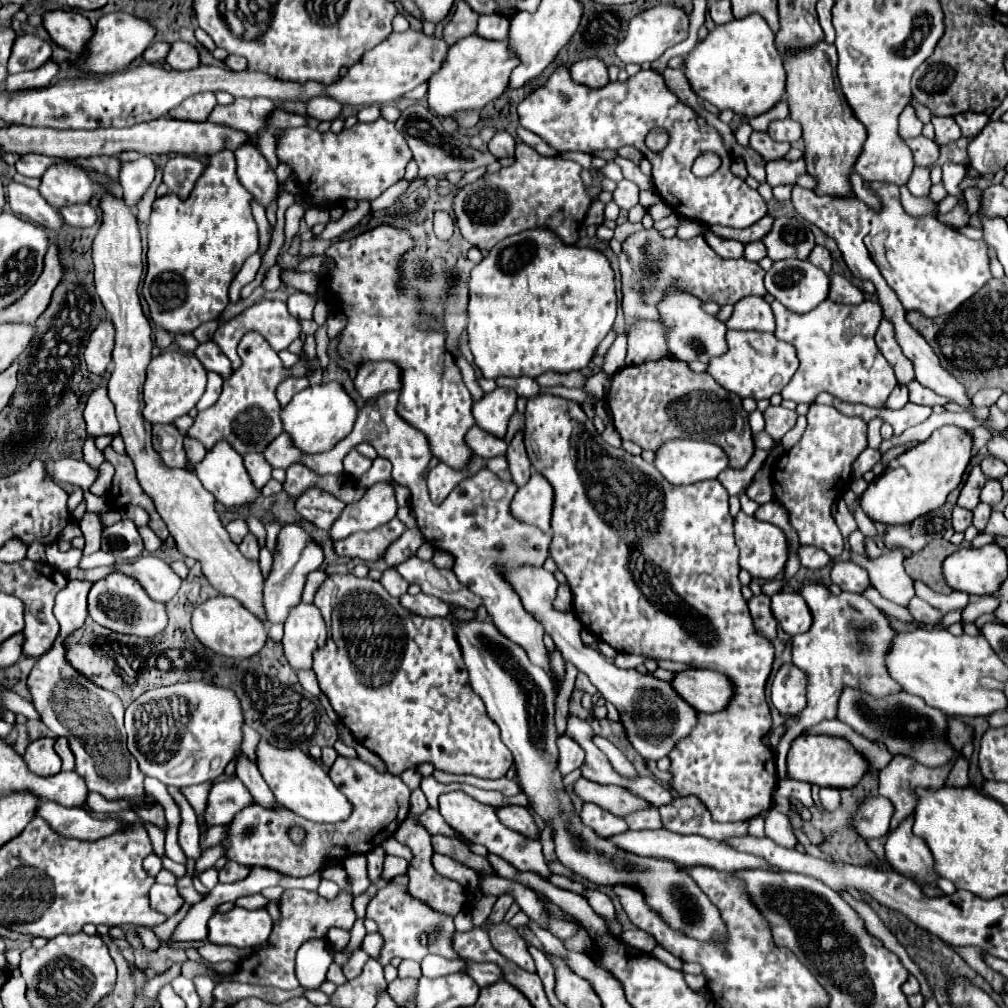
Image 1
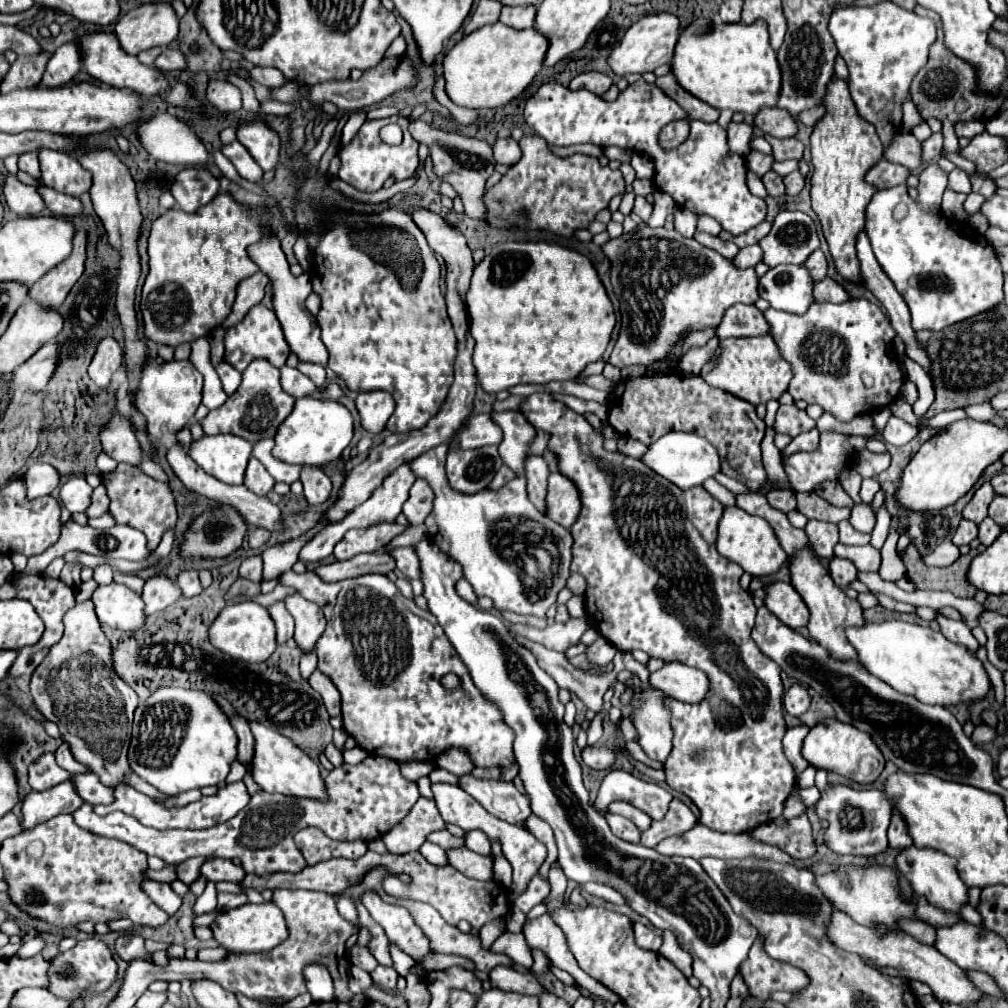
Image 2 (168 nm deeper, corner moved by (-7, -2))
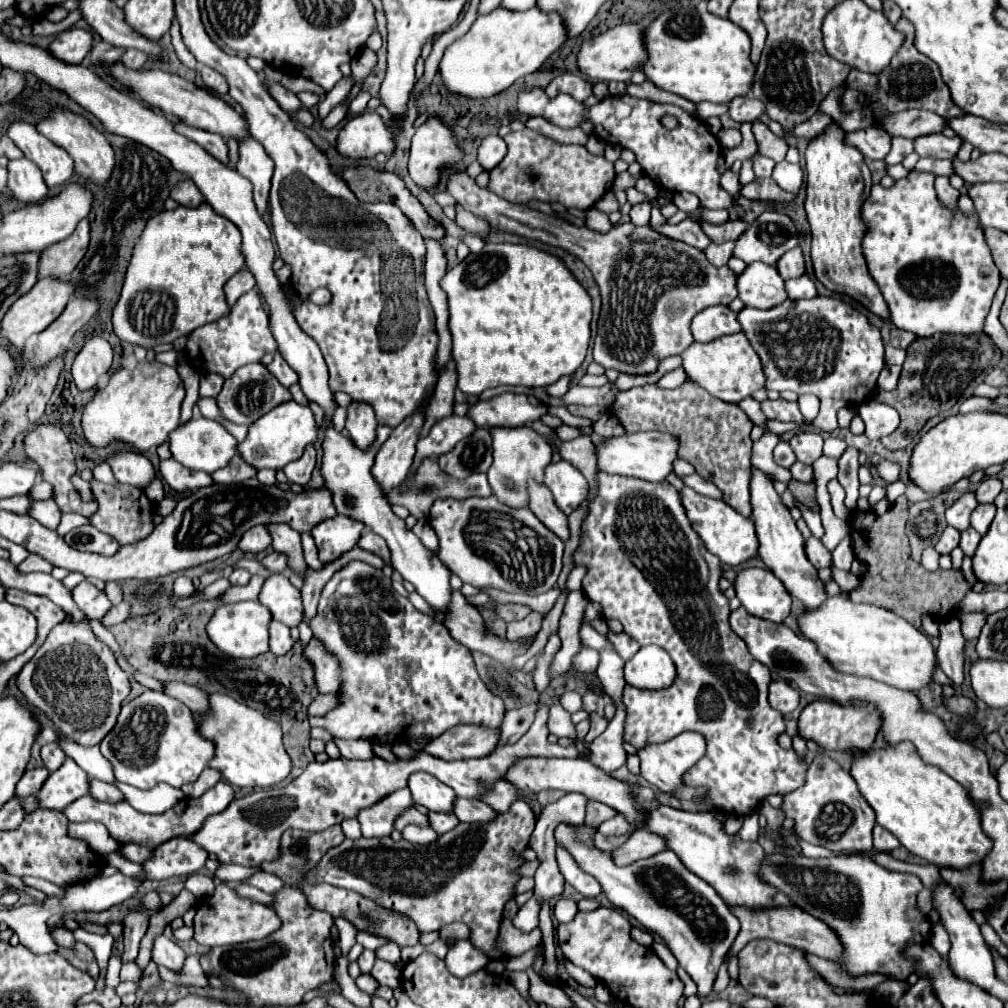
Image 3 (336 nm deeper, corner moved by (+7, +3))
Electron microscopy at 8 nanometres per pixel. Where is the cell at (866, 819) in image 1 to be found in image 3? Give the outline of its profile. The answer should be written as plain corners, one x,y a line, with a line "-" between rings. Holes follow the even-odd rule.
818,755
812,761
804,785
784,797
782,811
786,813
786,817
794,819
796,833
812,845
820,845
830,851
872,851
872,829
876,825
874,809
860,795
852,775
842,771
838,763
826,755

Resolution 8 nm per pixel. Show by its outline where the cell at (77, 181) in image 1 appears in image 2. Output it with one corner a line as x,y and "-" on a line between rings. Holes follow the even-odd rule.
38,150
42,182
70,196
80,196
90,190
92,174
80,166
76,156
60,150

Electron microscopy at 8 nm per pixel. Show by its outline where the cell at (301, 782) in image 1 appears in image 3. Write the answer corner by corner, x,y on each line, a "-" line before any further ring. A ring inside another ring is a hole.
214,693
210,701
212,713
196,715
204,735
216,743
216,755
208,765
218,769
230,785
238,787
272,787
282,783
292,771
292,759
284,751
280,725
228,695

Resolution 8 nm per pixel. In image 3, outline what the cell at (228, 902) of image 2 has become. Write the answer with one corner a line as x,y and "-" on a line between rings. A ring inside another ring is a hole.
196,873
196,875
190,875
184,883
184,887
188,891
192,891
192,895
196,899
206,899
206,897
212,897
212,891
214,891
214,883
212,883
212,877
206,875
206,873

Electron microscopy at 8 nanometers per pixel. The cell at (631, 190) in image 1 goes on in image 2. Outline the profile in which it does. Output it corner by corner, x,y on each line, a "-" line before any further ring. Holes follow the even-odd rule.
636,196
636,204
634,204
634,212
642,218
642,222
646,222
648,224
648,220
650,220
650,214
652,214
652,204
650,202
646,202
646,198
642,198
642,196

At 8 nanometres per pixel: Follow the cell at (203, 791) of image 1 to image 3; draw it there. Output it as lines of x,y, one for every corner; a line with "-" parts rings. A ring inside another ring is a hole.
58,737
56,741
60,745
60,749
72,757
90,777
94,779
100,779
104,783
116,783
114,779
114,771
112,771
112,765
104,759
104,755
100,753
98,747
80,747
64,737

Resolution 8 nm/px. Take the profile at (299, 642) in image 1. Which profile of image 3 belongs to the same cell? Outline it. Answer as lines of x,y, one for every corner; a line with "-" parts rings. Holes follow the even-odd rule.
282,573
264,581
258,601
272,613
276,621
288,627
298,627
300,621
304,621
304,605
300,599
300,591

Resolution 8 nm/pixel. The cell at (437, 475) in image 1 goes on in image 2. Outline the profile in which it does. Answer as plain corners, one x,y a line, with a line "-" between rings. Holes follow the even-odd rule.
482,446
474,450
450,450
446,472
452,488
474,494
492,482
500,466
502,458
498,446

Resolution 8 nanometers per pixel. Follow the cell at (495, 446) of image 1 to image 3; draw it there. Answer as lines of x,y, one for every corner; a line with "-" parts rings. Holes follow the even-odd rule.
450,415
450,417
440,419
432,427
432,431
424,439
418,441
414,463
418,465
424,457
430,457
430,455
438,457
442,453
448,453
450,449
454,449
454,445
458,441
462,441
468,435
472,435
474,431
476,431
476,425
468,415
464,415
464,417

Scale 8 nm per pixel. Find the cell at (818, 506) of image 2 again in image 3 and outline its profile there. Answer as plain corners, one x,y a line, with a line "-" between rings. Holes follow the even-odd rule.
848,447
844,451
844,455
838,459
838,481
842,483
842,487
846,489
846,499
844,505
848,511
856,509
856,501
858,501
858,469
860,469
860,461
858,461
858,449

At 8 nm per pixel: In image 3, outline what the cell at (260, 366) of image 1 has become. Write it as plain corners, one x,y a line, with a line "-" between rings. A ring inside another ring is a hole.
250,363
250,365
240,367
232,377
228,377
224,381
220,395
216,397
216,403
218,403
218,409
220,409
224,419
238,423
238,425
252,425
264,413
268,413
270,409
280,405
280,401
288,401
288,399
292,399
290,391
286,387
282,387
268,373
268,369
262,363

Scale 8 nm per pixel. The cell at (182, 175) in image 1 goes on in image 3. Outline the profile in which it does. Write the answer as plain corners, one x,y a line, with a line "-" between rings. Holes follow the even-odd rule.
184,179
184,181
178,181
178,183
172,187
170,199
174,199
174,201
180,203
180,205
194,207
194,205
200,205
200,203
204,201
204,195
200,193
200,189
196,189
196,185
194,185
192,179

